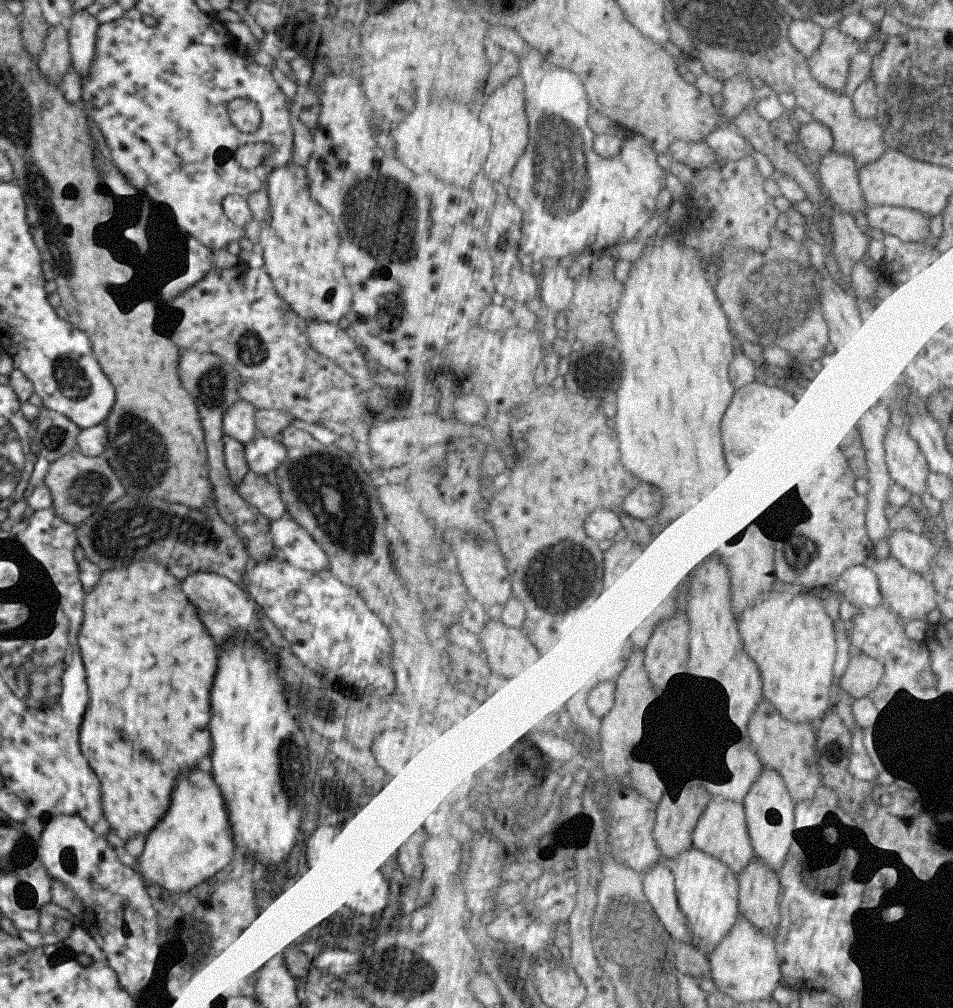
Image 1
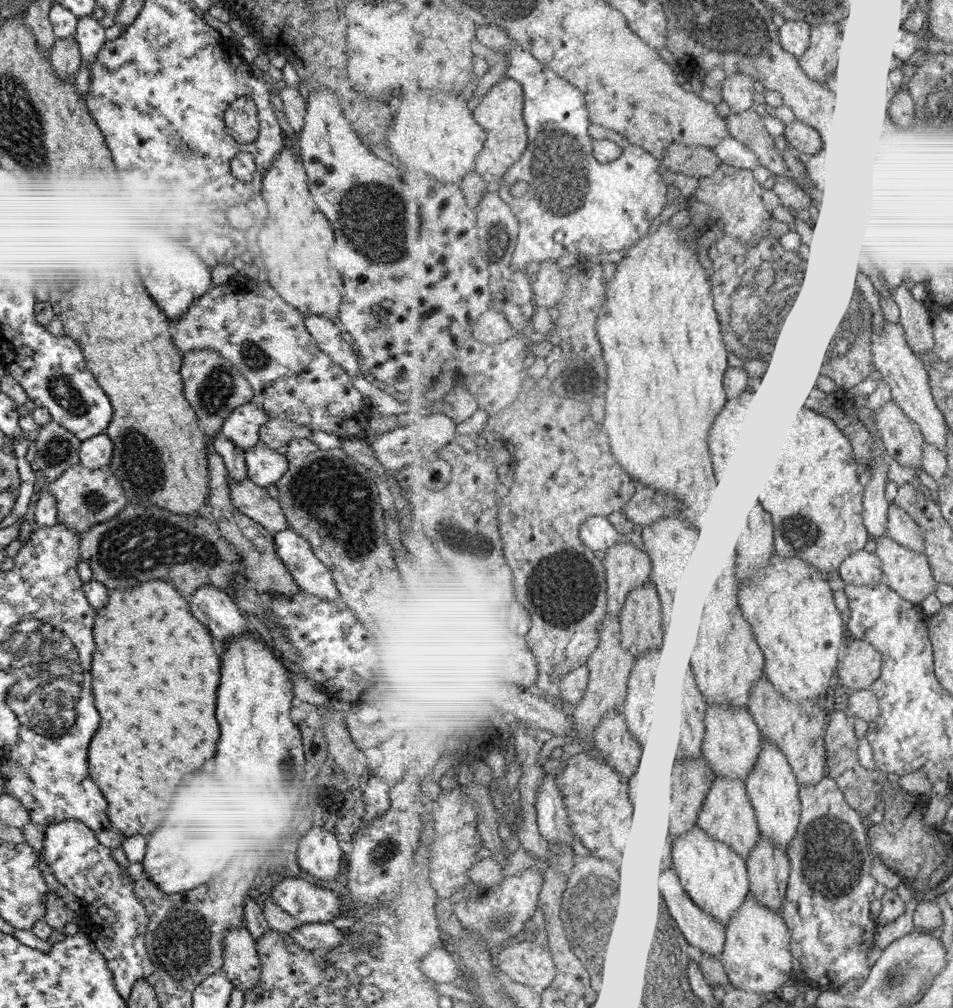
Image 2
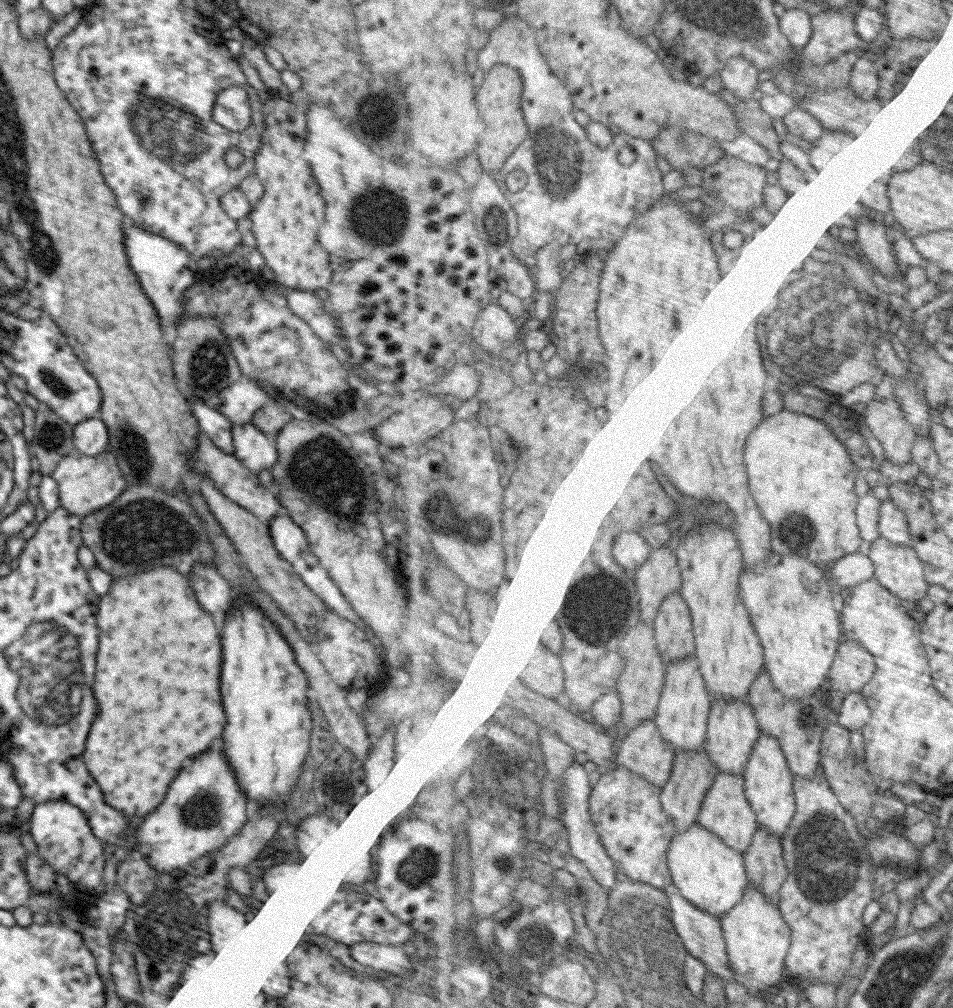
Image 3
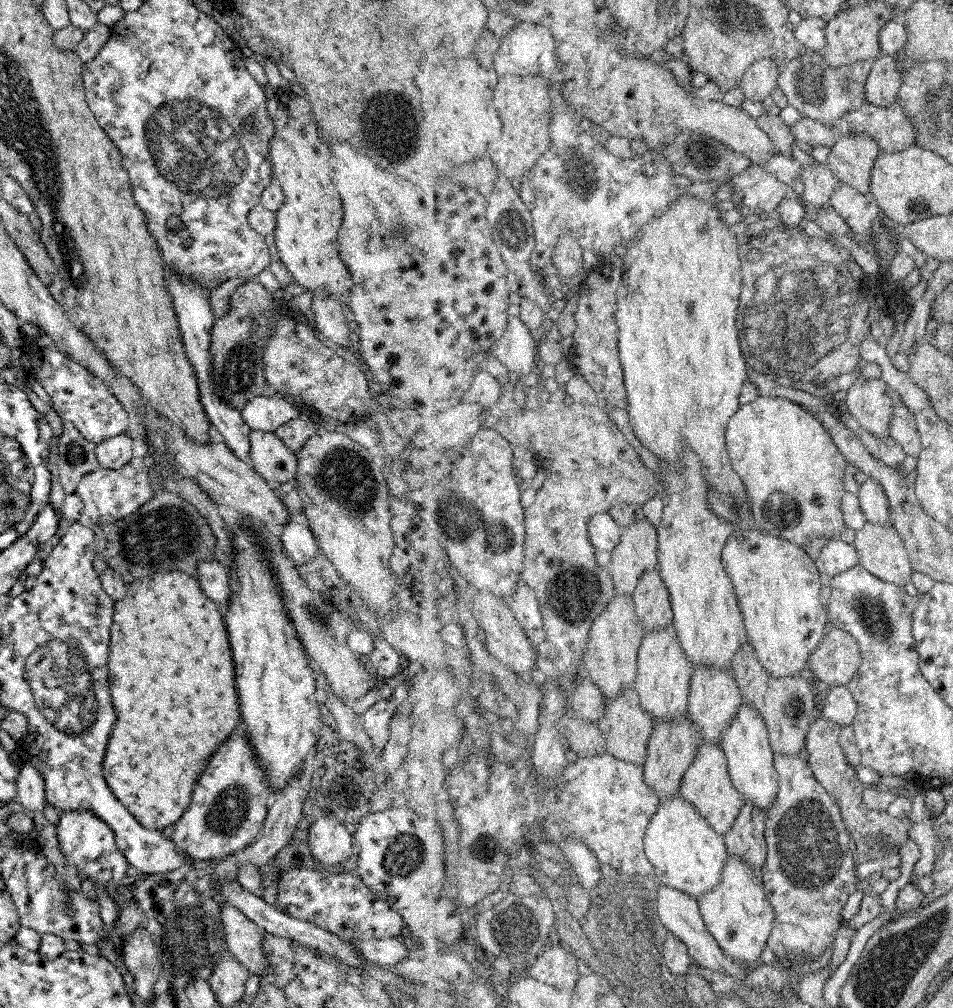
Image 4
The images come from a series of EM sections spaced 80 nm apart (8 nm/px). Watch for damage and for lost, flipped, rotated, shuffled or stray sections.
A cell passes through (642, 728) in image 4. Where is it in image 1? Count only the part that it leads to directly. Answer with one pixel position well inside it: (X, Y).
(647, 778)

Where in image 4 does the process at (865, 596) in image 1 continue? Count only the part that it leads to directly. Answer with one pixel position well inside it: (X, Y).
(838, 557)

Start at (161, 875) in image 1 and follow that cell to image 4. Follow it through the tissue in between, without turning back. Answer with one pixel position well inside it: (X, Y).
(231, 797)

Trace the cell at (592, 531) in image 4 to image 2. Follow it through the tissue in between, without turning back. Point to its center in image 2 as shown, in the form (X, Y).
(598, 534)

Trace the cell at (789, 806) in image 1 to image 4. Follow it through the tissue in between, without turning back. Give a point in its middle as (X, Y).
(752, 764)

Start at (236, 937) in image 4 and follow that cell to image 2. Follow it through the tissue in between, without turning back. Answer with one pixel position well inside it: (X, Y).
(241, 965)

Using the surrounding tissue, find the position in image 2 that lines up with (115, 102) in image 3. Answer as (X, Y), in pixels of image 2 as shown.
(138, 122)

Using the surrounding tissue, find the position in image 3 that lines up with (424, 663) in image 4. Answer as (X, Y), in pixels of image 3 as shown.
(412, 654)

